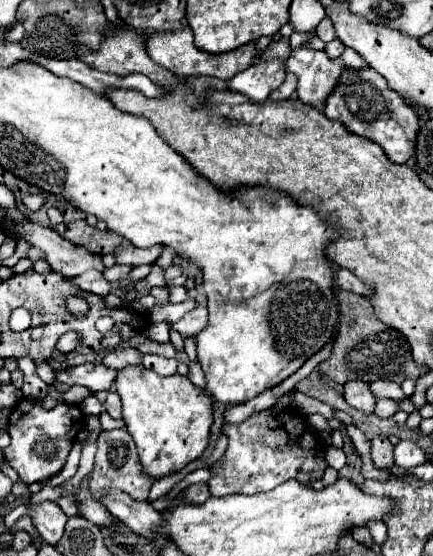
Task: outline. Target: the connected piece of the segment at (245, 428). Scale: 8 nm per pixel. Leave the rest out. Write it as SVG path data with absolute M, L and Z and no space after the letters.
M287 409L279 415L261 411L253 413L239 425L223 425L223 433L229 437L229 445L223 459L213 465L213 469L217 469L217 475L207 481L211 495L255 495L261 491L271 491L289 479L309 483L311 477L319 479L323 475L323 469L327 467L323 457L325 447L317 439L317 433L313 429L307 429L309 425L291 411L293 409Z

